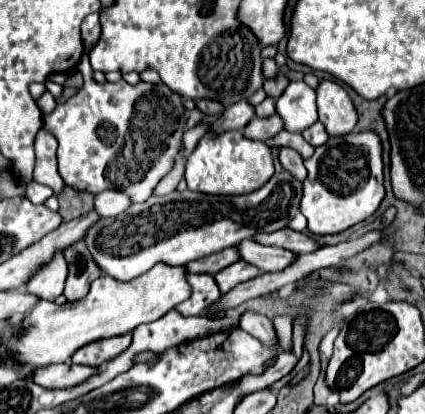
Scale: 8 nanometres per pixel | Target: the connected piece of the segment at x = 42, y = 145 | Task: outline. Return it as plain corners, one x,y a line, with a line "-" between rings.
40,130
34,140
34,150
36,150
34,180
50,186
56,194
60,194
60,190
64,188
64,182
56,168
56,138
52,138
48,132

